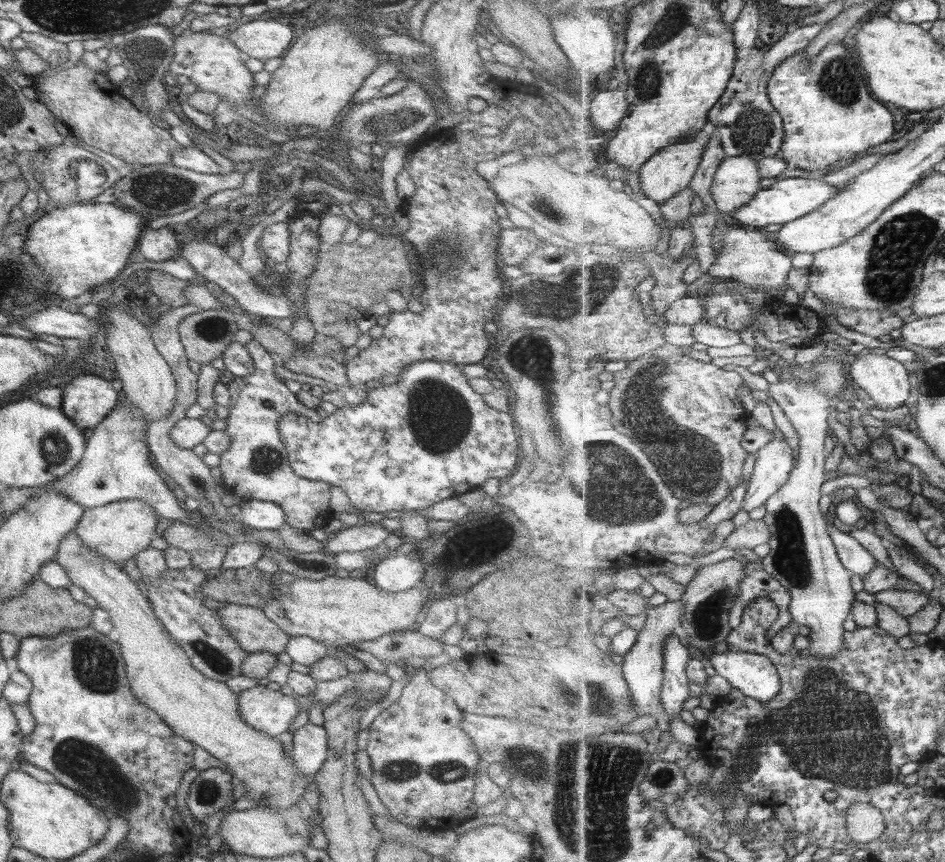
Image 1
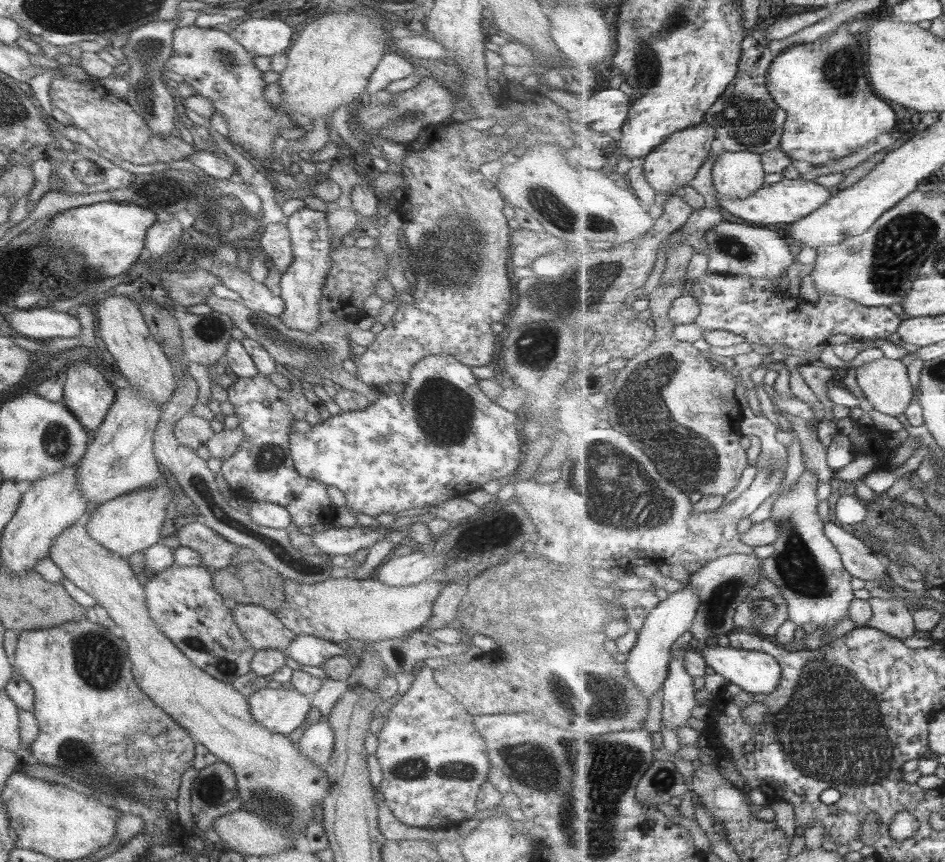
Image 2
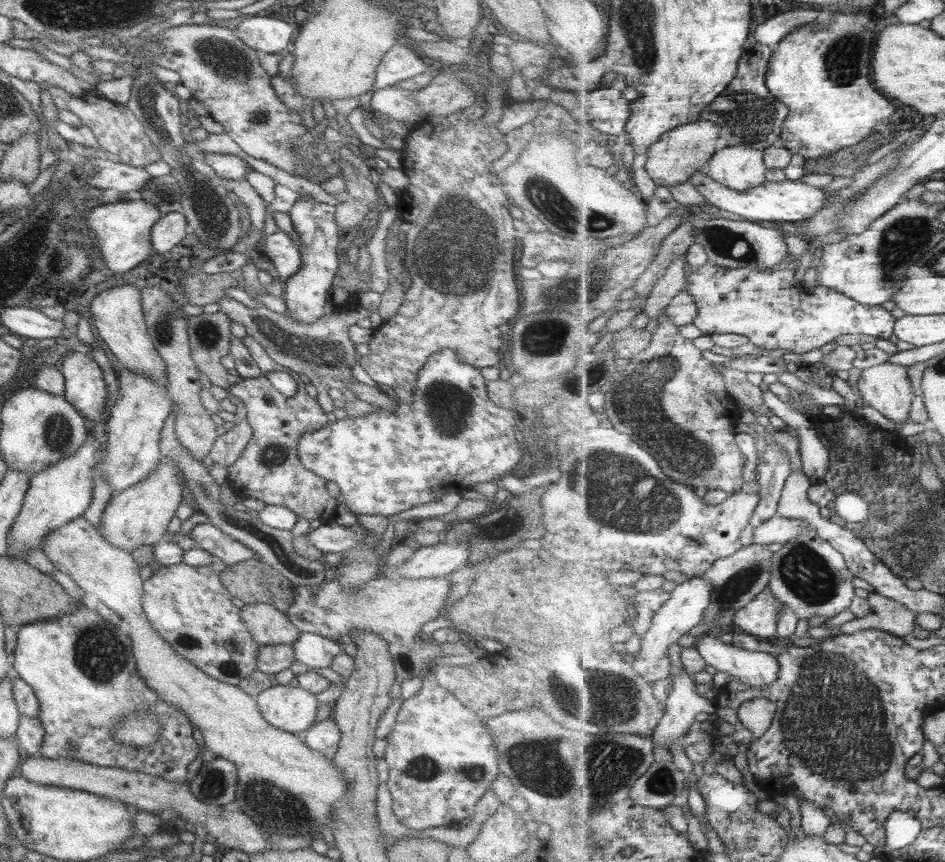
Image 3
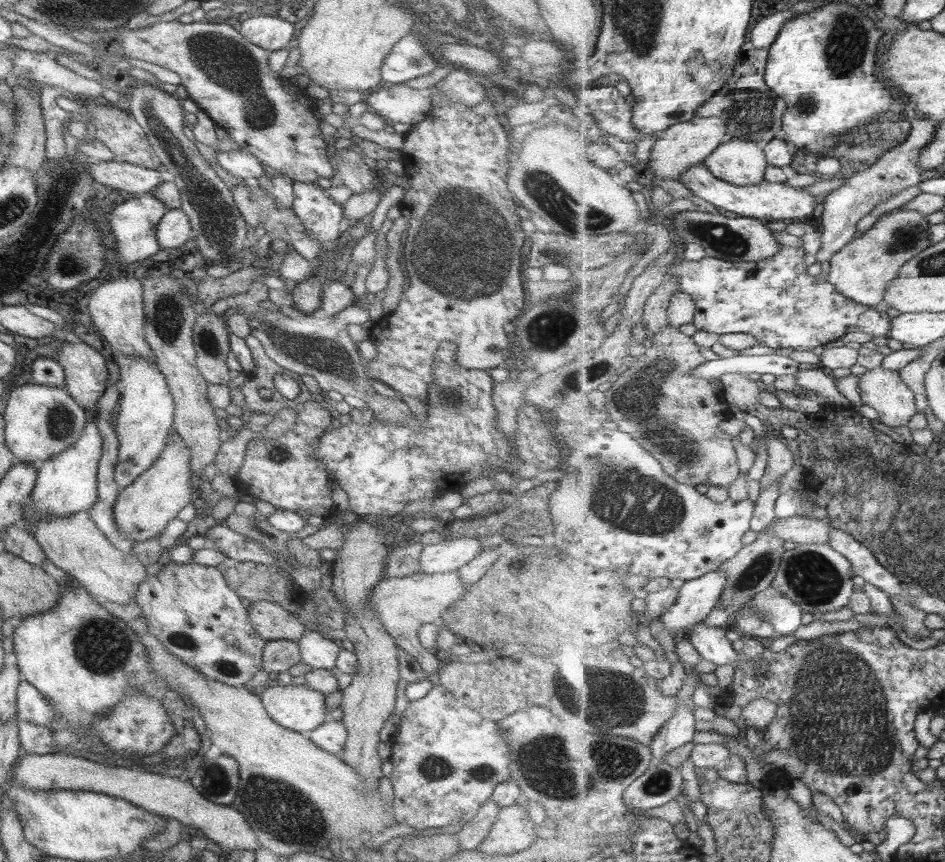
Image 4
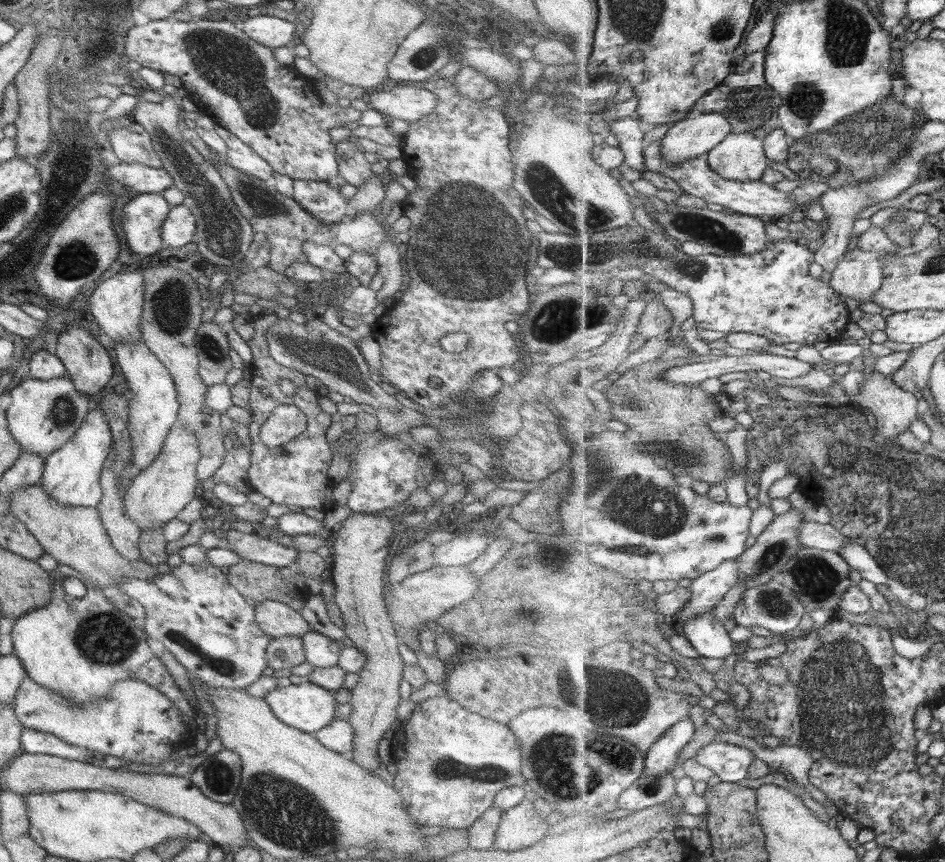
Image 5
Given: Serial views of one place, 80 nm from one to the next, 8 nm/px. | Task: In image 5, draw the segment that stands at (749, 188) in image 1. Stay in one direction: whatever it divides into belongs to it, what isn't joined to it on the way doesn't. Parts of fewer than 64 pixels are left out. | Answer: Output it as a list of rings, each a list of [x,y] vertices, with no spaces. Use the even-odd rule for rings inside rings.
[[[733,131],[706,155],[710,165],[726,179],[760,181],[769,168],[764,139],[749,131]]]

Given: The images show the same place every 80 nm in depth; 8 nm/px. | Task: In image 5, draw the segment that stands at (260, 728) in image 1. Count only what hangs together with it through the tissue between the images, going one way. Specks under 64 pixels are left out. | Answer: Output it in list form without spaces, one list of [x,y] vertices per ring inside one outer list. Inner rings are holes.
[[[309,681],[286,687],[275,687],[263,697],[271,712],[284,725],[292,726],[295,730],[312,735],[329,724],[333,719],[337,703],[333,697],[334,691],[321,688]]]

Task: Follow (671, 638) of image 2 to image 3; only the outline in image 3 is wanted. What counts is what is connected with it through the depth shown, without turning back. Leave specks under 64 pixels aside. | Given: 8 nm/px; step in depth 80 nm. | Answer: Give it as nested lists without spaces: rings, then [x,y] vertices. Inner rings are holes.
[[[705,577],[692,578],[676,585],[672,590],[671,598],[664,603],[663,608],[656,612],[653,617],[651,628],[642,637],[642,649],[635,655],[632,665],[650,683],[655,680],[668,680],[674,671],[674,662],[677,660],[673,655],[677,650],[677,642],[681,636],[685,636],[689,630],[699,626],[704,620],[704,614],[711,606],[714,582]]]

